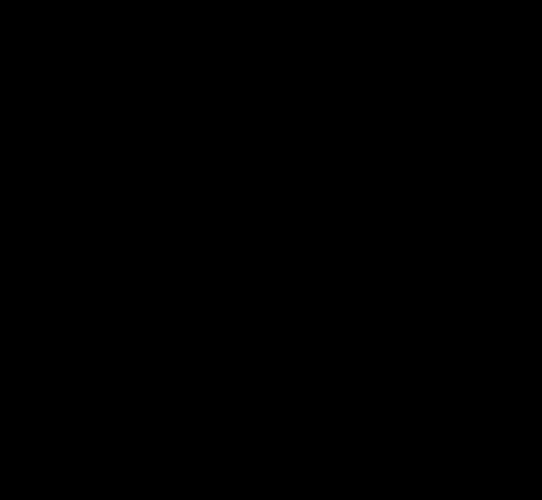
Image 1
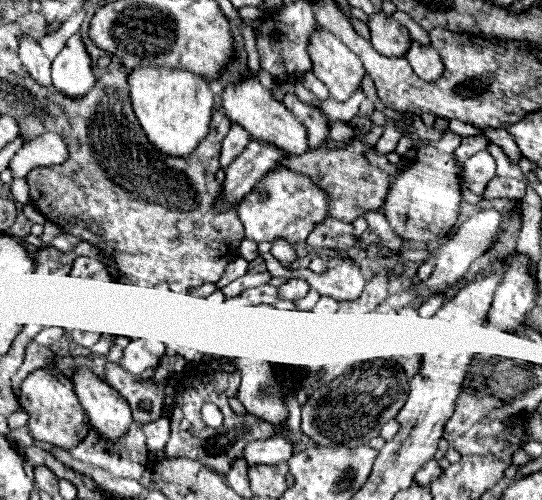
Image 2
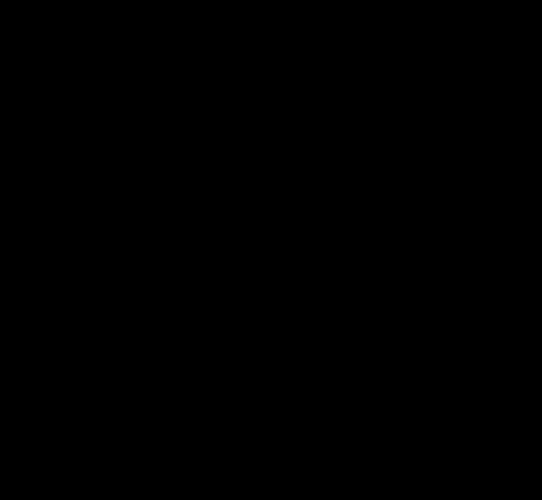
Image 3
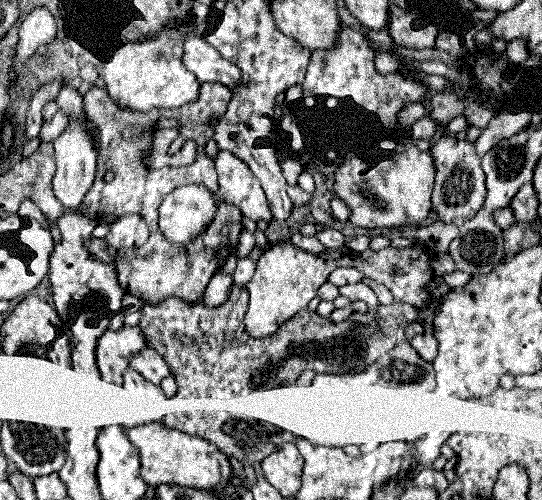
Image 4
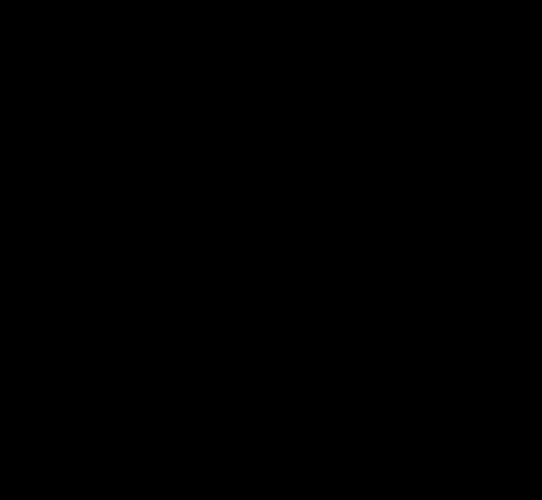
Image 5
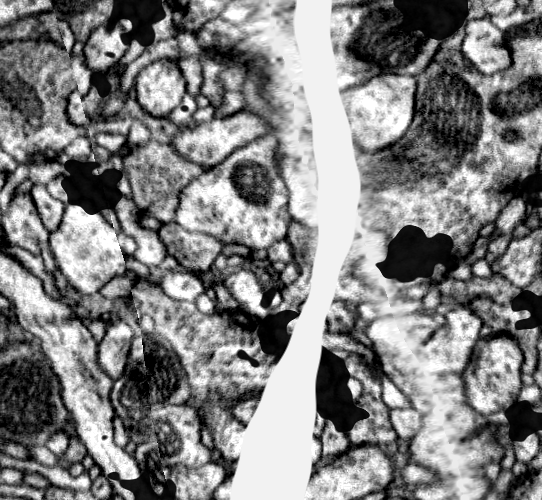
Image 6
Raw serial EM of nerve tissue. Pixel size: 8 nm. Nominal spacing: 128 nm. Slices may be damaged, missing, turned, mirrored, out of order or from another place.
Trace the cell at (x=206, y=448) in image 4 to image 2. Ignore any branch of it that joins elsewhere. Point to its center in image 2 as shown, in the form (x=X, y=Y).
(x=191, y=487)

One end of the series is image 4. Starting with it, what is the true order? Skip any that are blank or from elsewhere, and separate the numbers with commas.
4, 2, 6

